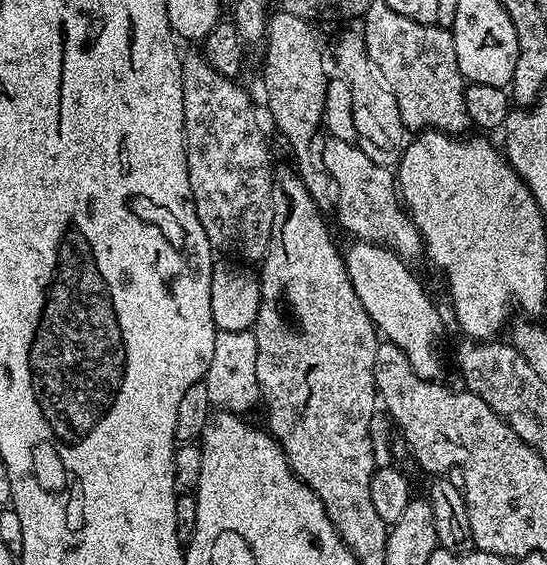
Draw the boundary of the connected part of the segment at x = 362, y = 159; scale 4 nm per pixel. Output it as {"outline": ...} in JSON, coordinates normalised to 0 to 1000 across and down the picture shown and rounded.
{"outline":[[[614,242],[587,257],[587,283],[620,333],[616,338],[616,386],[658,428],[700,434],[739,458],[753,458],[775,446],[773,416],[751,389],[726,333],[717,301],[691,294],[662,271],[649,253]]]}

